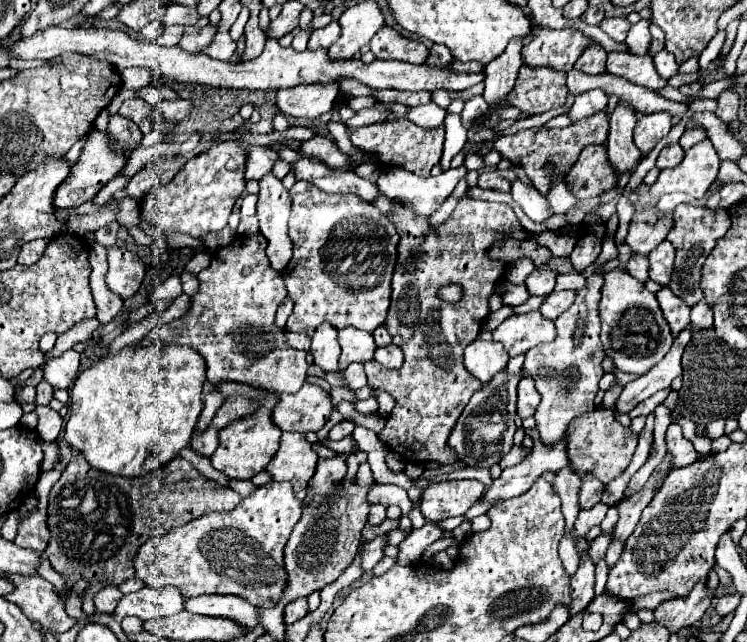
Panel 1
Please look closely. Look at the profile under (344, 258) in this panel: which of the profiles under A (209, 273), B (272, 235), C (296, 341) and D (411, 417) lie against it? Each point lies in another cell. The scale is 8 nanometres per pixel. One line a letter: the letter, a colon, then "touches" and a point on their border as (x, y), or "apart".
A: touches (285, 284)
B: touches (288, 231)
C: touches (298, 332)
D: touches (394, 266)

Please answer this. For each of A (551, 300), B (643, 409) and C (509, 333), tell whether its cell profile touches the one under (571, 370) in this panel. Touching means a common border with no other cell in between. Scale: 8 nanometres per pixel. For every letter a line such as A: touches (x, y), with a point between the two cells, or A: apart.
A: touches (568, 306)
B: apart
C: touches (546, 341)

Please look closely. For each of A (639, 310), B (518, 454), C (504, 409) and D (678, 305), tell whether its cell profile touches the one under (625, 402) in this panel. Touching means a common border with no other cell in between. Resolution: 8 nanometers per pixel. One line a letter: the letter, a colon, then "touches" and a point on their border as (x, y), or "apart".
A: touches (660, 360)
B: apart
C: apart
D: touches (681, 330)

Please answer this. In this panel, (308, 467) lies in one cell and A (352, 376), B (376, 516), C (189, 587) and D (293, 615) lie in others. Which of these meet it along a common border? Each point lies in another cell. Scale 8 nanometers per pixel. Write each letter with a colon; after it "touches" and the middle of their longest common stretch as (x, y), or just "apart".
A: apart
B: apart
C: touches (287, 482)
D: apart

